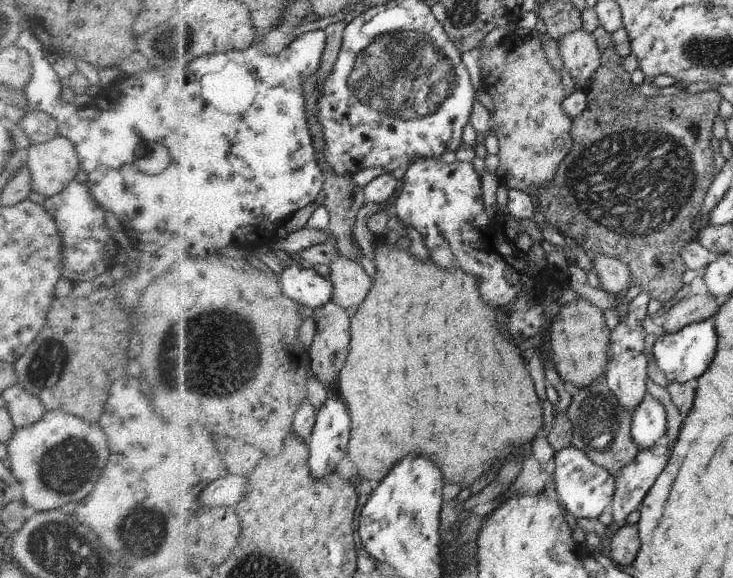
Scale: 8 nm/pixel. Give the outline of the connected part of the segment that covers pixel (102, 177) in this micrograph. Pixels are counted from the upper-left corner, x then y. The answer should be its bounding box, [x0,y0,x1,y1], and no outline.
[17,28,328,312]

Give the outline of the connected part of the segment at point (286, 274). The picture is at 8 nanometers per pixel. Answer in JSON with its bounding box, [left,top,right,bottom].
[281,259,335,309]

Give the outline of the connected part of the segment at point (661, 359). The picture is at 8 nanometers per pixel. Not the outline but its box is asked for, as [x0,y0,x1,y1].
[650,318,716,383]

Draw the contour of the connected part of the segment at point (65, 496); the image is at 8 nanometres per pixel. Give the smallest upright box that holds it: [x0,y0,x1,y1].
[7,409,108,513]

